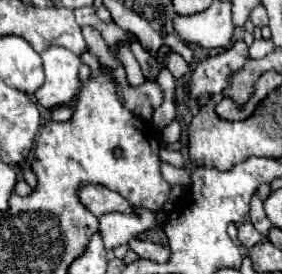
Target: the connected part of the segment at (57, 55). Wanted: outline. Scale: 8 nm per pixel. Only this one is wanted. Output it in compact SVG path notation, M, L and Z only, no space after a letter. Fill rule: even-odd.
M53 45L41 53L41 59L45 67L45 83L35 93L37 101L47 109L69 103L81 85L77 75L81 65L79 57L65 47Z

